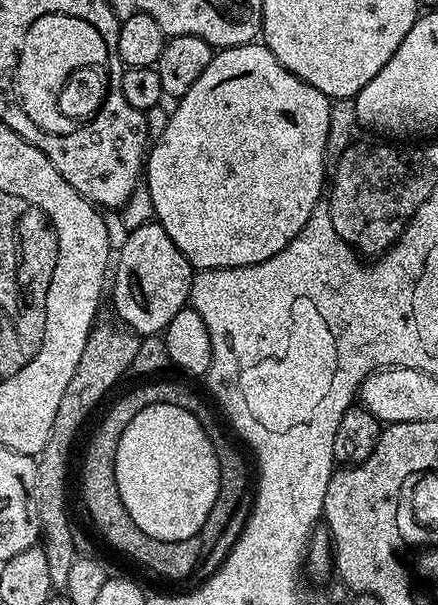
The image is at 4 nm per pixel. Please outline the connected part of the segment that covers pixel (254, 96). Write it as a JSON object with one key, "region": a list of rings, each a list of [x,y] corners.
{"region":[[[254,40],[246,46],[227,46],[214,53],[211,64],[203,71],[203,76],[187,88],[182,98],[176,99],[169,115],[167,128],[156,135],[155,141],[147,151],[143,167],[143,182],[151,196],[153,218],[175,240],[175,248],[187,256],[187,260],[197,270],[220,270],[222,266],[254,266],[271,256],[275,256],[307,224],[315,204],[322,201],[323,187],[327,182],[327,163],[325,161],[325,145],[327,144],[327,120],[329,119],[330,99],[325,97],[311,84],[307,84],[299,76],[295,76],[260,41]]]}

